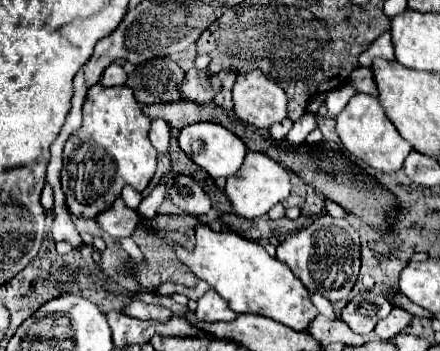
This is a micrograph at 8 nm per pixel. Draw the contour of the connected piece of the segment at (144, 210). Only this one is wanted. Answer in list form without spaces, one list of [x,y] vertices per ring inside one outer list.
[[[163,176],[163,180],[153,188],[153,192],[141,200],[141,204],[139,204],[139,208],[137,208],[137,216],[139,216],[141,220],[149,220],[149,218],[155,216],[155,210],[157,210],[157,206],[163,202],[165,192],[167,192],[167,188],[165,188],[165,178],[167,178],[167,176]]]

